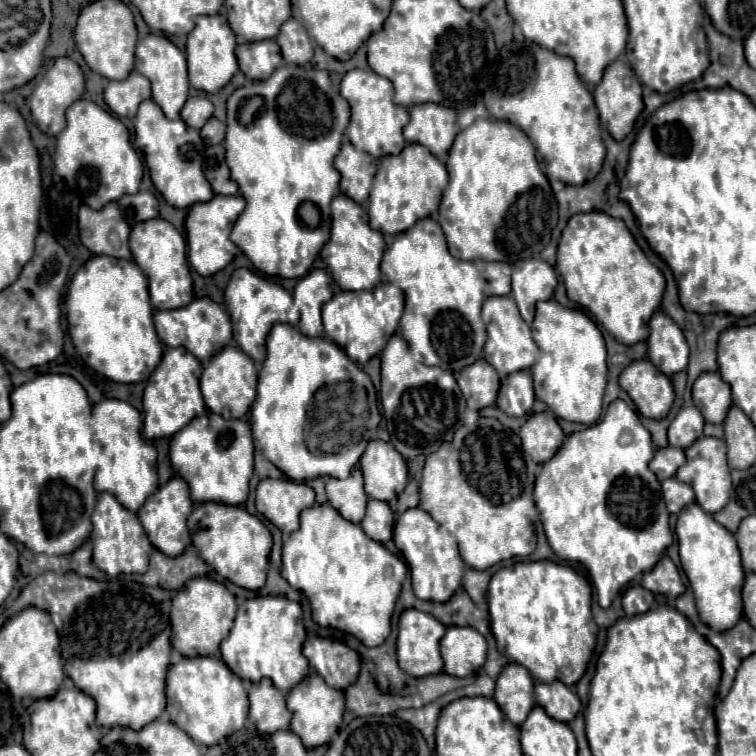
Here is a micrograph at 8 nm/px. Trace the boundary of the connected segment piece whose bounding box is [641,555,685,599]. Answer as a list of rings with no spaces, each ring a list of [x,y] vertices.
[[[663,555],[659,559],[659,563],[649,573],[643,575],[641,585],[645,589],[649,589],[651,593],[667,595],[669,599],[675,599],[685,591],[685,585],[683,585],[683,581],[679,577],[679,571],[677,571],[675,563],[667,555]]]

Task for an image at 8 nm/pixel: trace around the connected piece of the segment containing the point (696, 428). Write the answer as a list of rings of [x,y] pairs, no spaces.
[[[683,407],[669,427],[669,445],[687,449],[703,437],[703,415],[697,407]]]

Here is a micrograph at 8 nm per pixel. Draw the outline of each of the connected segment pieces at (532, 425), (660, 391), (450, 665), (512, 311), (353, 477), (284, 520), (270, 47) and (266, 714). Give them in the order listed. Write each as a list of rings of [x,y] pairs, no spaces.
[[[551,411],[531,415],[521,427],[523,449],[535,459],[535,463],[549,461],[561,447],[565,433],[561,431],[555,415]]]
[[[639,359],[625,367],[619,385],[629,393],[637,411],[649,419],[667,417],[675,399],[671,379],[655,369],[649,359]]]
[[[449,627],[445,637],[441,639],[441,657],[445,661],[443,671],[449,675],[455,675],[455,677],[473,675],[483,667],[485,655],[487,655],[487,641],[473,627]]]
[[[511,295],[487,297],[483,303],[483,321],[487,325],[487,343],[483,349],[485,359],[497,369],[501,377],[511,375],[515,371],[529,369],[537,361],[539,347],[535,345],[531,337],[531,327],[519,315],[519,309],[515,307],[515,299],[511,299]]]
[[[355,467],[347,479],[325,479],[327,497],[333,509],[351,523],[361,523],[367,507],[367,493],[363,491],[361,469]]]
[[[263,479],[257,487],[257,511],[281,533],[299,529],[299,513],[315,505],[315,491],[291,479]]]
[[[275,39],[237,45],[237,59],[241,71],[251,81],[263,81],[283,65],[283,57]]]
[[[263,679],[259,683],[253,683],[249,689],[249,721],[255,723],[255,727],[261,733],[275,733],[275,731],[287,731],[291,723],[291,713],[285,705],[285,693],[271,687],[271,681]]]

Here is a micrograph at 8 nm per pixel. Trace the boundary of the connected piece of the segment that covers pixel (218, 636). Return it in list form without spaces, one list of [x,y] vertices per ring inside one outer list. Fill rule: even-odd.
[[[191,579],[183,585],[181,591],[175,593],[171,601],[171,629],[173,637],[171,643],[173,647],[183,655],[183,657],[213,657],[219,653],[221,641],[229,635],[237,611],[235,595],[223,585],[213,579]]]

